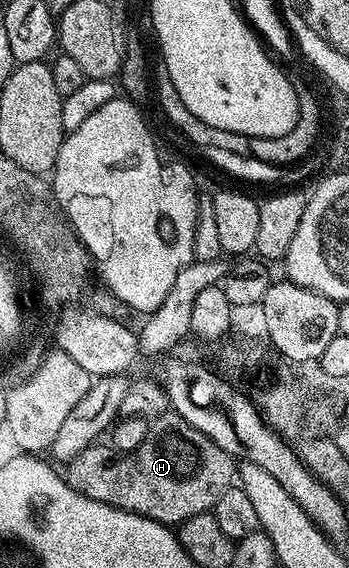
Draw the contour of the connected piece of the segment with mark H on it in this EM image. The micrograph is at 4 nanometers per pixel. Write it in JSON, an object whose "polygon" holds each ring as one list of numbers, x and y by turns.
{"polygon":[[166,412,149,422,147,436,137,450,131,453,118,452,109,444,89,445,67,463,63,477,71,488,75,488,75,492,91,500,99,500,99,504,107,504,156,522,164,522,166,526,173,528,191,516,212,511,219,496,223,496,223,492,234,485,235,459,232,454,223,452,219,444,203,436,199,428,187,424,183,416]]}

